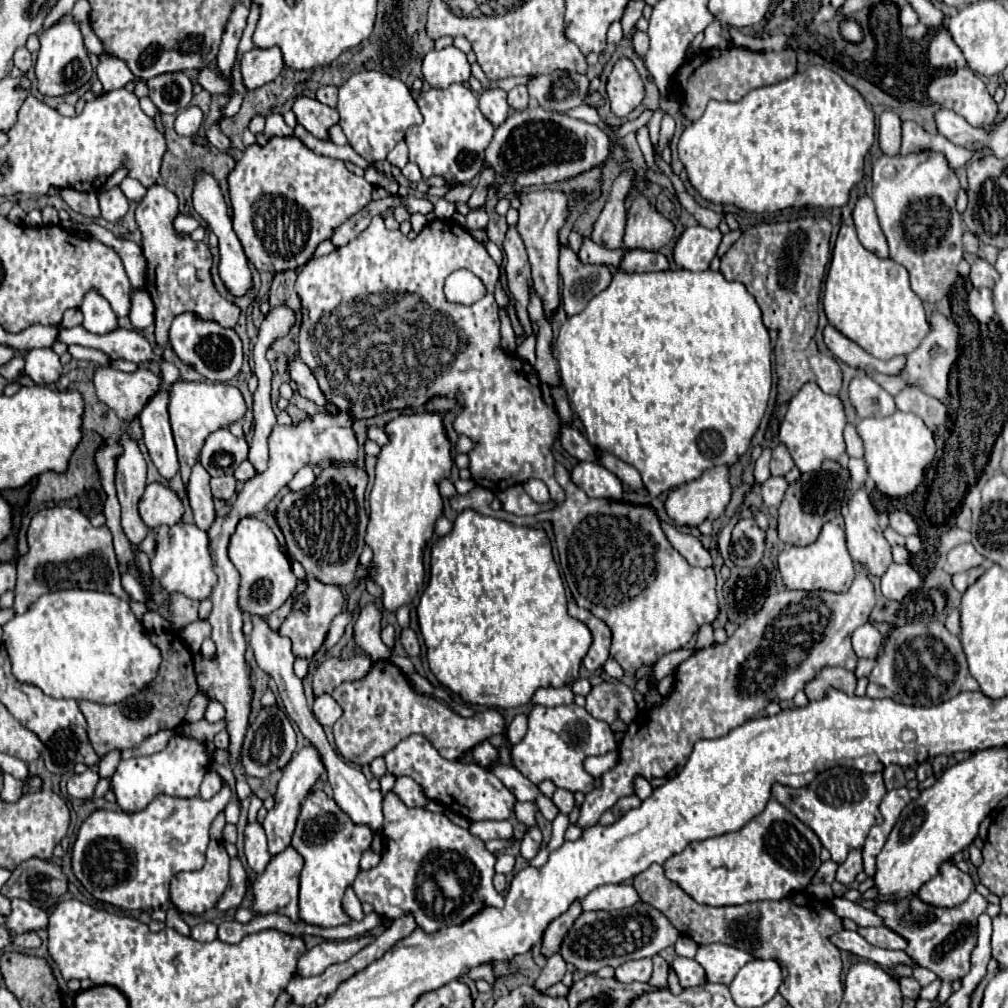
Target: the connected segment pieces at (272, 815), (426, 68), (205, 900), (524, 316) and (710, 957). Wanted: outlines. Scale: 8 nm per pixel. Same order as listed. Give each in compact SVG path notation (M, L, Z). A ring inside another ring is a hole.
M304 747L300 749L292 761L284 767L284 775L278 783L278 789L274 793L274 807L268 811L262 827L266 831L266 837L268 837L268 851L270 855L276 855L280 851L284 851L288 845L290 845L290 839L292 839L292 833L294 833L294 825L296 825L296 819L298 819L298 813L300 813L300 805L306 797L306 793L314 787L314 783L318 781L320 773L324 771L324 765L322 765L322 759L318 755L318 751L314 747Z
M444 47L442 51L430 51L422 61L422 77L430 87L444 89L452 83L466 83L470 77L470 65L466 55L456 47Z
M210 841L208 851L206 851L206 865L200 871L192 873L178 873L172 879L170 885L170 899L176 905L178 911L182 913L204 913L212 907L216 907L218 899L228 887L228 867L230 867L230 857L220 841Z
M508 227L506 239L504 239L504 253L506 253L506 281L508 281L508 293L516 307L518 321L526 335L532 333L530 315L528 315L528 303L530 303L530 289L532 289L532 275L530 275L530 263L526 255L526 247L516 231L516 227Z
M714 943L714 945L700 945L694 959L702 965L706 979L710 983L730 985L734 975L752 959L752 955L736 947Z

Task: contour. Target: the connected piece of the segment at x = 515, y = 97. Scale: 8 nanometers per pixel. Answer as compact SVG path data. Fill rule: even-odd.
M518 85L508 91L508 105L514 111L524 111L528 107L528 89L526 85Z

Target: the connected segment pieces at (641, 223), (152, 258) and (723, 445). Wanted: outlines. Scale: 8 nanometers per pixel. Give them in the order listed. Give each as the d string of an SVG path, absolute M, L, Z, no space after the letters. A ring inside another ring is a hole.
M636 197L626 221L624 247L660 251L674 235L674 225L650 207L644 197Z
M160 185L148 187L146 197L136 207L136 223L138 223L138 229L142 231L142 251L144 251L144 257L148 263L146 291L150 293L154 307L156 307L154 335L156 335L158 347L162 347L162 349L170 347L168 329L170 329L172 319L184 311L194 311L194 313L198 311L200 313L200 309L202 309L202 313L200 313L202 317L212 319L212 321L220 323L222 327L234 327L240 317L240 307L230 303L228 299L224 299L212 281L212 275L210 275L212 253L210 253L208 245L202 241L192 241L190 235L178 233L174 229L174 219L178 217L178 213L180 213L178 211L178 197ZM184 265L192 265L196 269L196 279L190 285L182 285L178 279L178 271Z
M684 269L660 273L616 271L612 283L602 293L598 293L582 313L568 317L566 323L560 327L560 333L556 337L556 353L562 385L566 387L572 409L576 411L576 415L580 415L580 421L586 429L586 439L592 445L614 453L620 461L632 465L642 475L642 483L650 497L666 493L672 487L684 485L688 481L696 481L702 477L704 471L716 465L732 467L734 463L738 463L738 459L748 451L750 441L766 413L772 383L772 345L768 329L760 319L760 307L740 281L726 281L720 273L710 269L702 273L692 273Z

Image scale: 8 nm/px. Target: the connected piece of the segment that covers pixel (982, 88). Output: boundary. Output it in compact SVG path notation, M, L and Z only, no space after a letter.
M958 69L930 83L928 97L940 107L952 109L972 127L986 127L996 117L996 103L982 79L970 69Z

